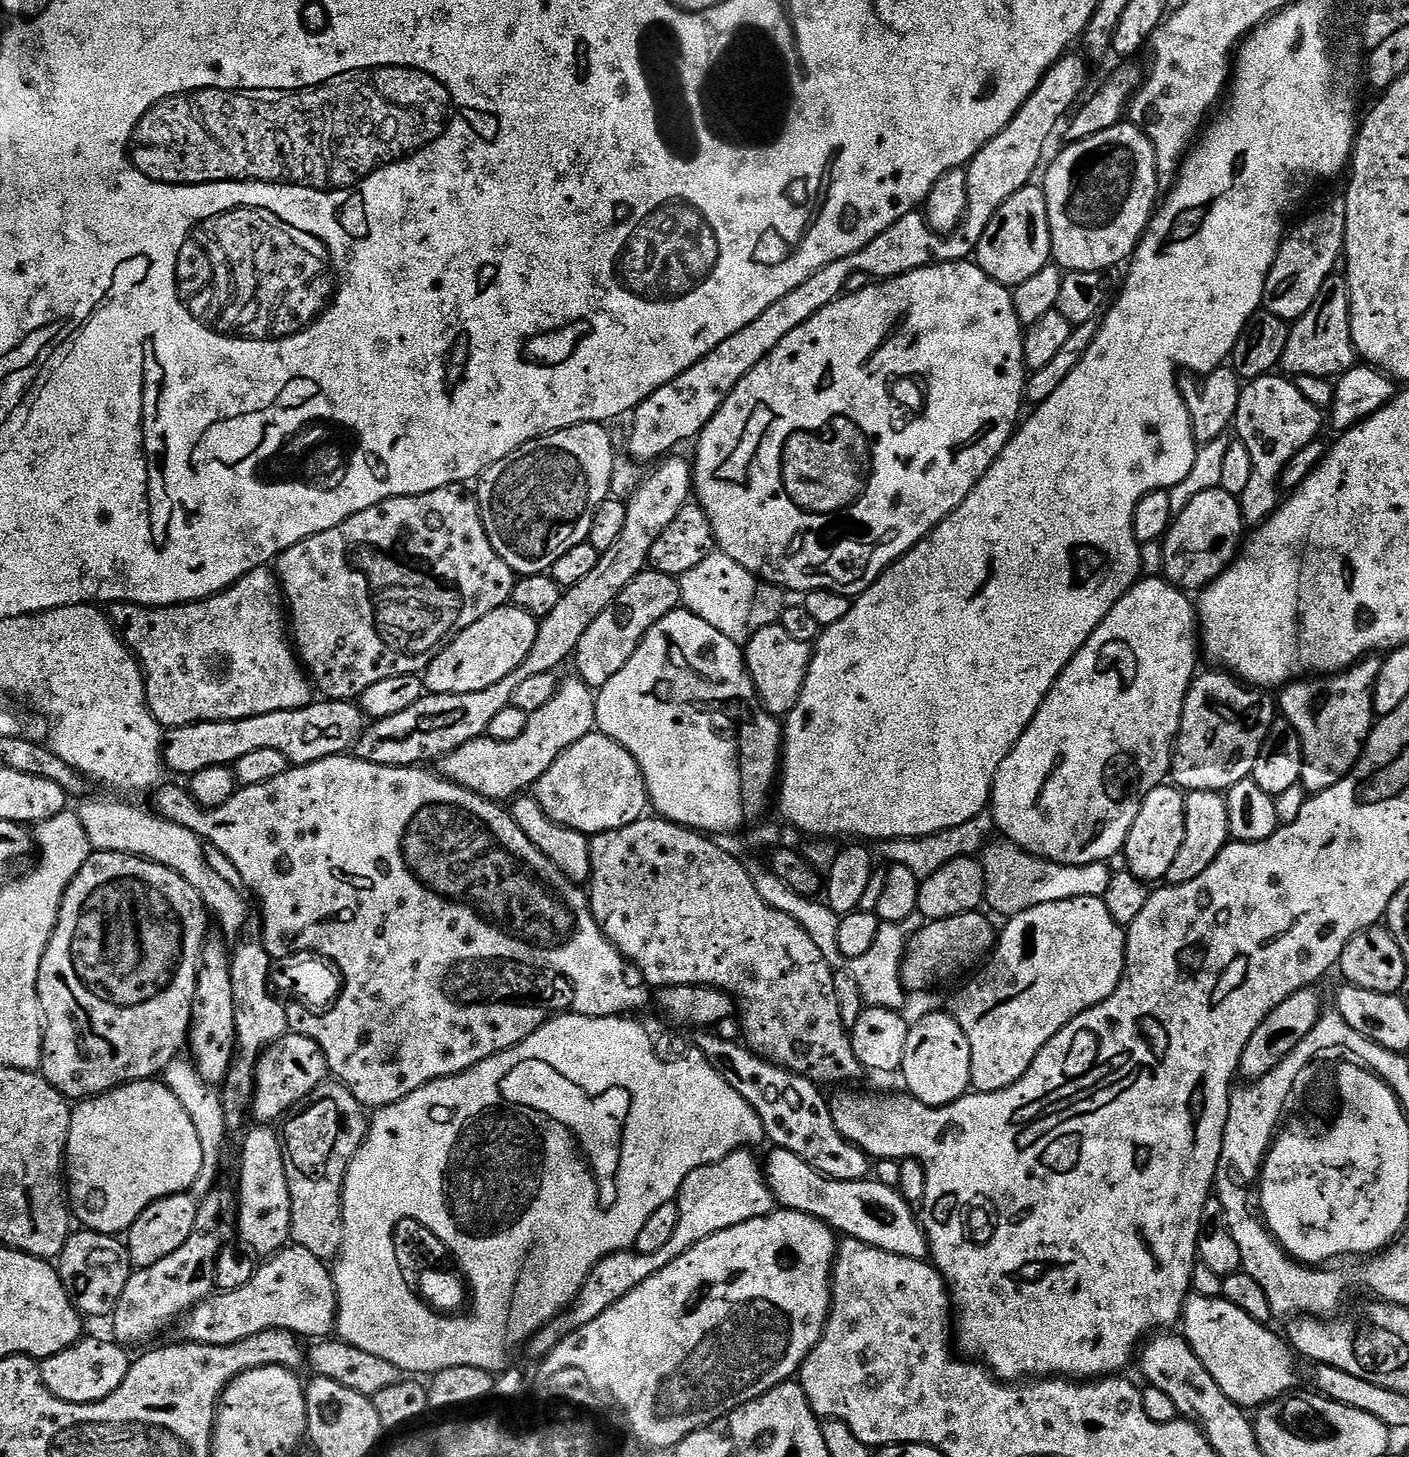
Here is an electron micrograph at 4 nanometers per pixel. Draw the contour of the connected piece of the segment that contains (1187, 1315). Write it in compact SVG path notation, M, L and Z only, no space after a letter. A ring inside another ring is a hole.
M1189 1295L1184 1301L1183 1324L1183 1335L1202 1366L1218 1382L1222 1394L1241 1408L1259 1409L1295 1389L1297 1353L1283 1339L1280 1341L1269 1325L1259 1324L1229 1300Z

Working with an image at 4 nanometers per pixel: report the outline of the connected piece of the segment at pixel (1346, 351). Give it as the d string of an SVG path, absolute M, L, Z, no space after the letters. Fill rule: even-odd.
M1335 274L1328 276L1314 306L1310 306L1310 310L1306 310L1306 314L1302 314L1302 318L1291 325L1289 340L1286 342L1279 367L1292 378L1338 378L1342 373L1349 372L1358 360L1356 348L1352 344L1351 321L1352 307L1347 279Z

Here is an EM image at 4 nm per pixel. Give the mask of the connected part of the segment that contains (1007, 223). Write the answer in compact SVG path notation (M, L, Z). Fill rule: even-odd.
M1029 186L1018 190L1018 194L998 209L990 226L986 226L986 234L982 234L982 242L978 242L974 260L991 280L1009 290L1017 288L1050 263L1052 239L1043 187Z

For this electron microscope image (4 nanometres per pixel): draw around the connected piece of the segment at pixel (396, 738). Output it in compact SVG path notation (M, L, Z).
M675 456L657 463L653 467L657 468L649 476L647 473L641 479L640 487L627 497L626 526L622 526L622 534L618 534L618 542L614 542L614 546L610 546L610 550L600 553L598 566L594 566L594 570L590 570L590 574L586 574L586 578L582 578L582 582L567 589L561 595L558 606L554 606L554 610L550 610L550 614L542 617L539 621L538 638L534 642L530 654L526 654L526 662L522 662L522 666L518 666L510 674L506 674L506 678L502 678L502 682L494 682L494 686L486 686L486 690L474 690L474 694L438 694L437 696L426 694L421 700L414 702L414 706L406 706L406 710L401 710L399 714L390 714L390 718L371 721L365 727L359 740L356 741L354 755L366 762L393 764L395 768L424 766L427 765L427 760L439 762L444 759L446 754L458 750L458 746L466 746L466 742L481 739L487 733L490 721L500 711L510 707L521 682L527 682L528 679L535 678L537 674L555 673L559 664L564 664L567 660L569 663L573 659L578 642L582 642L582 634L586 634L586 630L590 630L594 618L598 618L598 614L602 614L602 610L606 610L606 606L613 604L618 598L618 594L622 594L622 590L626 590L626 586L630 586L630 582L634 582L634 578L638 578L638 574L649 567L648 559L654 542L658 538L662 538L662 530L666 530L666 526L670 526L670 522L674 522L674 518L678 518L678 514L690 503L690 497L694 492L692 464L684 461L680 456Z

